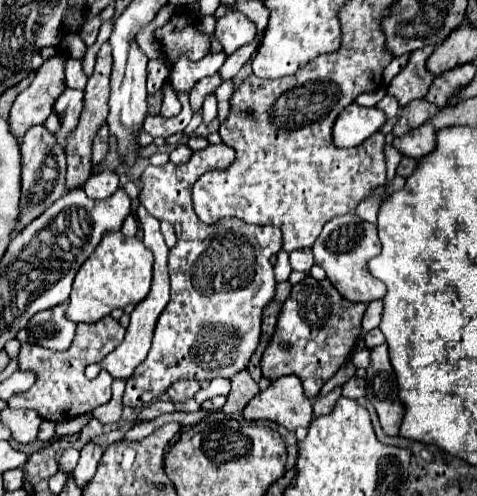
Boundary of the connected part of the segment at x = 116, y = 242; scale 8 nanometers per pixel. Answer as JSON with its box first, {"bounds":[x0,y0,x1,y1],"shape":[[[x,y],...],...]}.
{"bounds":[66,233,152,323],"shape":[[[108,233],[96,247],[94,255],[76,273],[72,293],[68,299],[66,317],[74,323],[96,323],[110,315],[114,309],[138,305],[152,285],[152,255],[136,237],[124,237],[122,233]]]}

